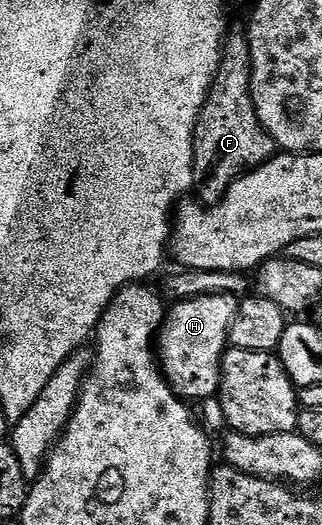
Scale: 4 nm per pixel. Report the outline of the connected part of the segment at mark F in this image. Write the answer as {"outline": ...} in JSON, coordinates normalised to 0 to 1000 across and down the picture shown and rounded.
{"outline":[[[714,61],[693,80],[686,118],[599,251],[599,349],[609,381],[640,394],[680,387],[689,371],[752,333],[798,322],[820,307],[839,307],[860,290],[857,272],[804,234],[804,219],[780,189],[773,72],[758,61]]]}

